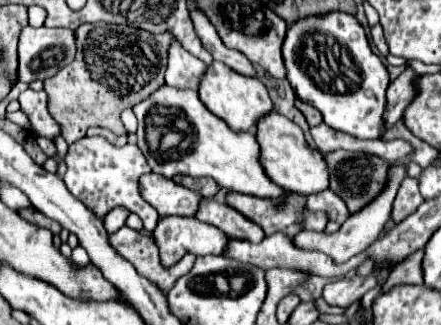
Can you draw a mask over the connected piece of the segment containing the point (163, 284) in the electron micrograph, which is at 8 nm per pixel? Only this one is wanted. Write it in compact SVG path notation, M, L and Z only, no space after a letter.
M122 226L116 234L108 234L108 240L110 240L112 248L122 258L126 258L140 276L148 278L150 282L156 282L156 286L160 286L160 290L164 290L164 294L168 294L168 288L174 286L176 278L190 272L190 268L194 266L194 260L196 260L196 256L186 254L180 262L176 262L176 266L166 268L160 264L158 246L156 246L154 238L144 232L136 232L128 226Z

